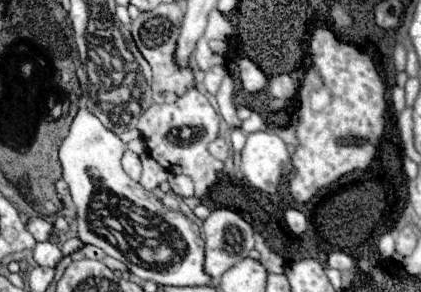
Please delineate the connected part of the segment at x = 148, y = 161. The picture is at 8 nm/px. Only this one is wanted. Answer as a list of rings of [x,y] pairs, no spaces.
[[[147,153],[141,155],[141,161],[143,161],[143,175],[141,175],[139,183],[141,183],[145,189],[153,191],[153,189],[157,189],[163,181],[167,181],[167,171],[165,171],[157,161],[153,161]]]

